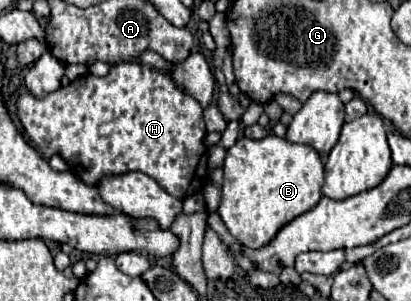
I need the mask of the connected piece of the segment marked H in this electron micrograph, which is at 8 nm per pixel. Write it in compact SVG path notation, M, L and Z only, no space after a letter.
M142 62L114 64L104 78L84 74L44 98L22 94L18 98L18 120L22 122L24 132L32 140L34 148L46 160L56 154L62 156L70 170L90 186L96 186L104 174L138 170L154 178L170 196L184 200L198 194L210 178L202 106L192 96L178 90L166 72L154 70Z

